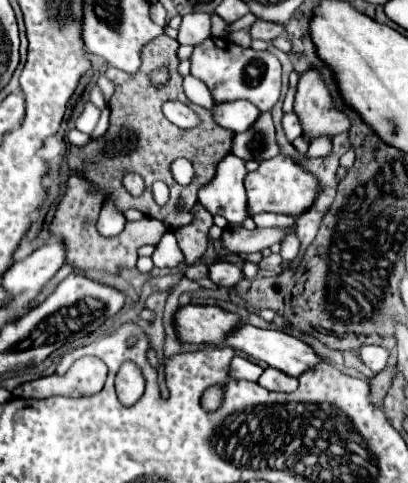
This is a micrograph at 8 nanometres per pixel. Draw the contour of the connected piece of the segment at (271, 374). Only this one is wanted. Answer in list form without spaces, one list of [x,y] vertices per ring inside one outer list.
[[[270,366],[263,371],[257,382],[271,392],[295,392],[297,390],[297,378]]]

